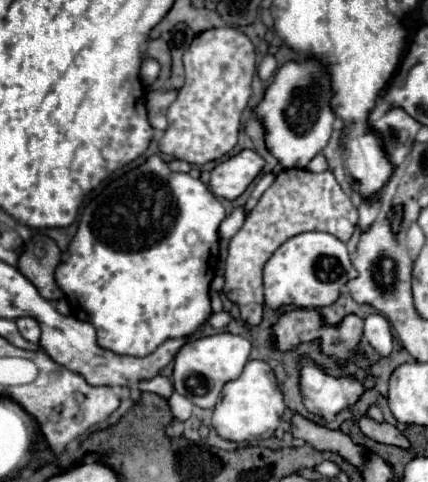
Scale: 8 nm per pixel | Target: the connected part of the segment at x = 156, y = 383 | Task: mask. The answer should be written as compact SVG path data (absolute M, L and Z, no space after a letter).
M157 375L157 377L153 377L151 381L141 381L139 389L141 389L141 391L157 393L157 395L161 395L161 397L165 397L165 399L169 399L169 397L175 393L173 381L171 381L169 377L165 377L165 375Z

